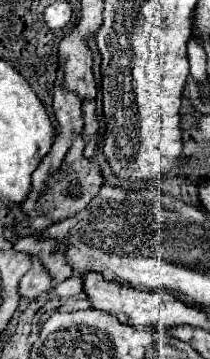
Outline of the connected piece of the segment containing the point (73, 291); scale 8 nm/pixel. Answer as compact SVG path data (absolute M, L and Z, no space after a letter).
M71 277L66 279L55 288L55 294L58 297L73 296L83 291L83 279L80 277Z

